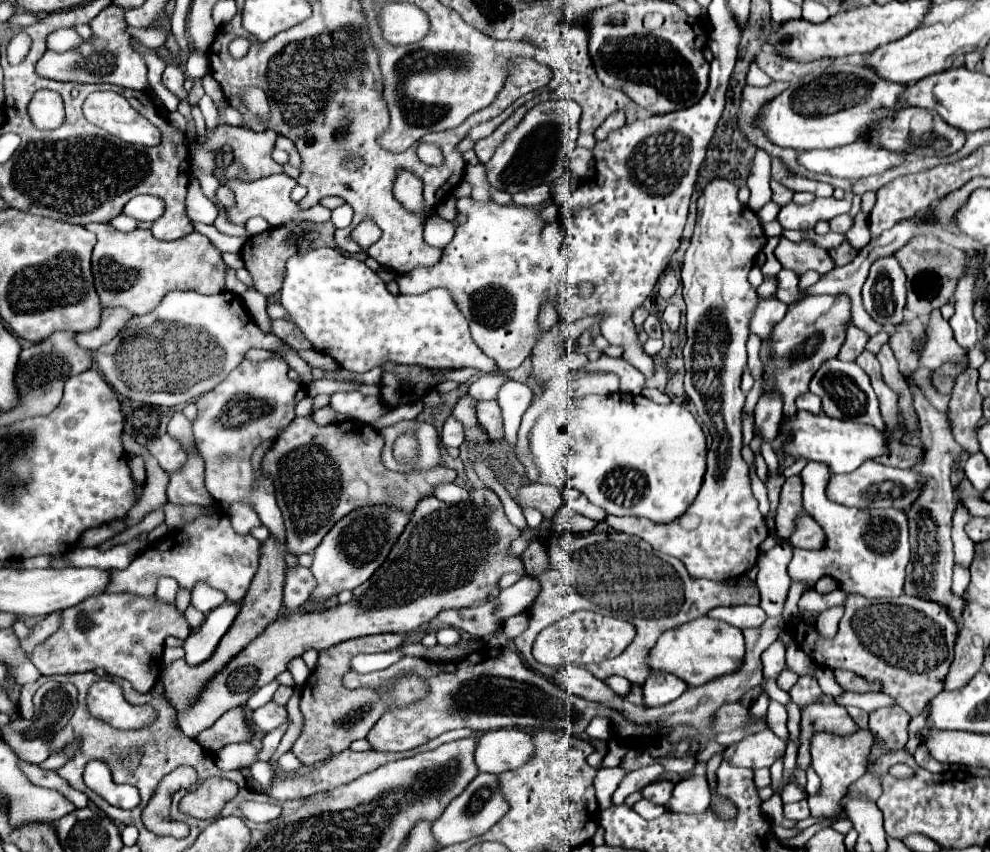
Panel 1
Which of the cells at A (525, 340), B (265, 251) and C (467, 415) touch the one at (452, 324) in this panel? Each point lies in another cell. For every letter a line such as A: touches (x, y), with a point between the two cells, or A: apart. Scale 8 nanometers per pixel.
A: touches (463, 316)
B: touches (301, 254)
C: apart

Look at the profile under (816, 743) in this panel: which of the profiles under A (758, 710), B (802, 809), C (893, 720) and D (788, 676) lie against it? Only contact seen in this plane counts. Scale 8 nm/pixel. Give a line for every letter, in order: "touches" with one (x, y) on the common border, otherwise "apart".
A: apart
B: touches (808, 805)
C: touches (870, 752)
D: apart

